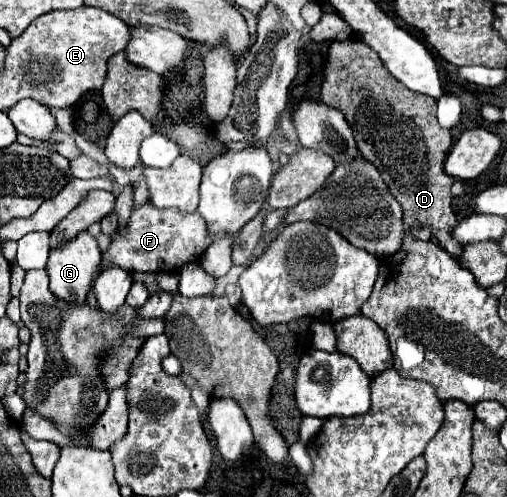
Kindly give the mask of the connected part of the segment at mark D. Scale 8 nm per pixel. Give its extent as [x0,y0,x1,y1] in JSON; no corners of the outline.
[321,39,463,259]

